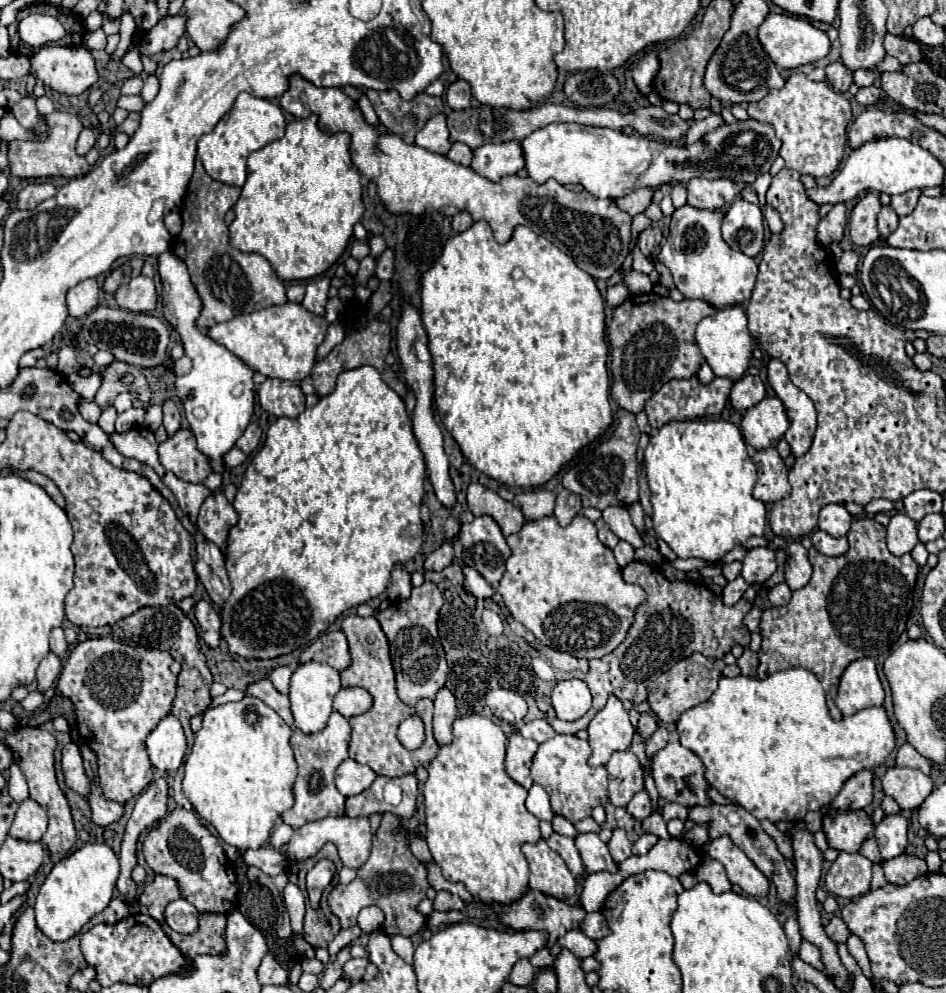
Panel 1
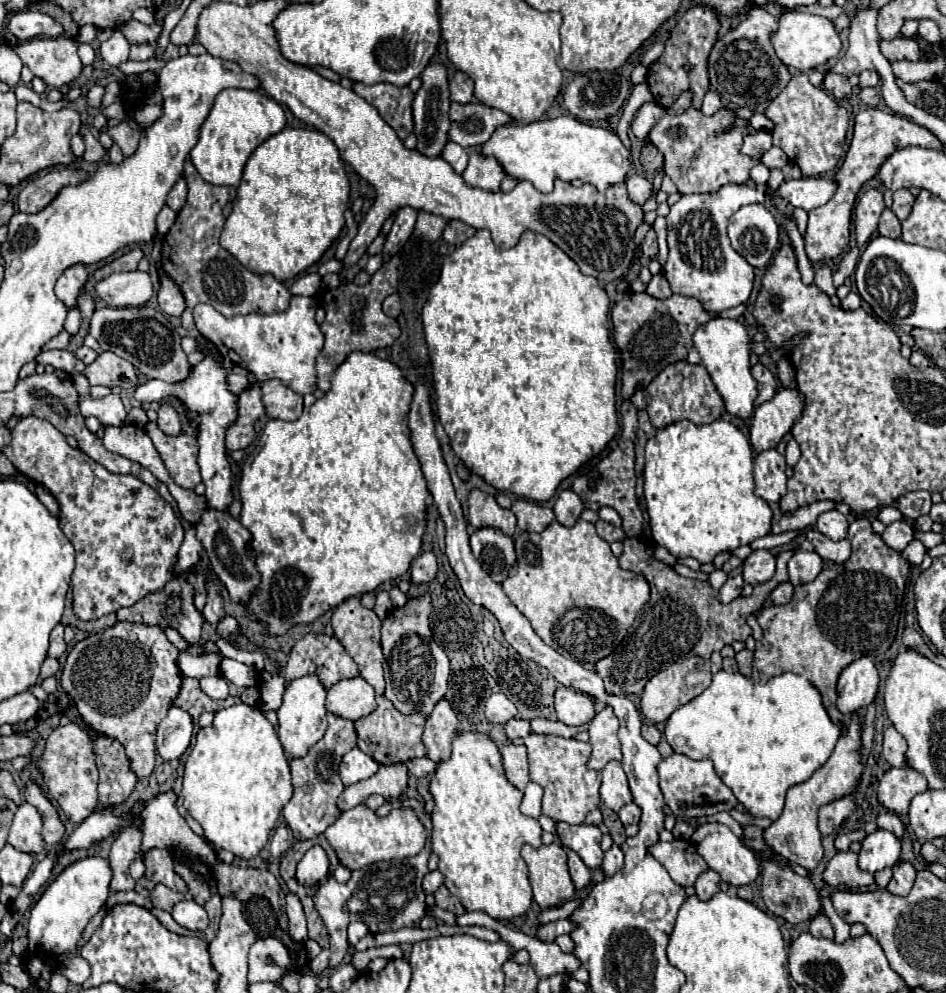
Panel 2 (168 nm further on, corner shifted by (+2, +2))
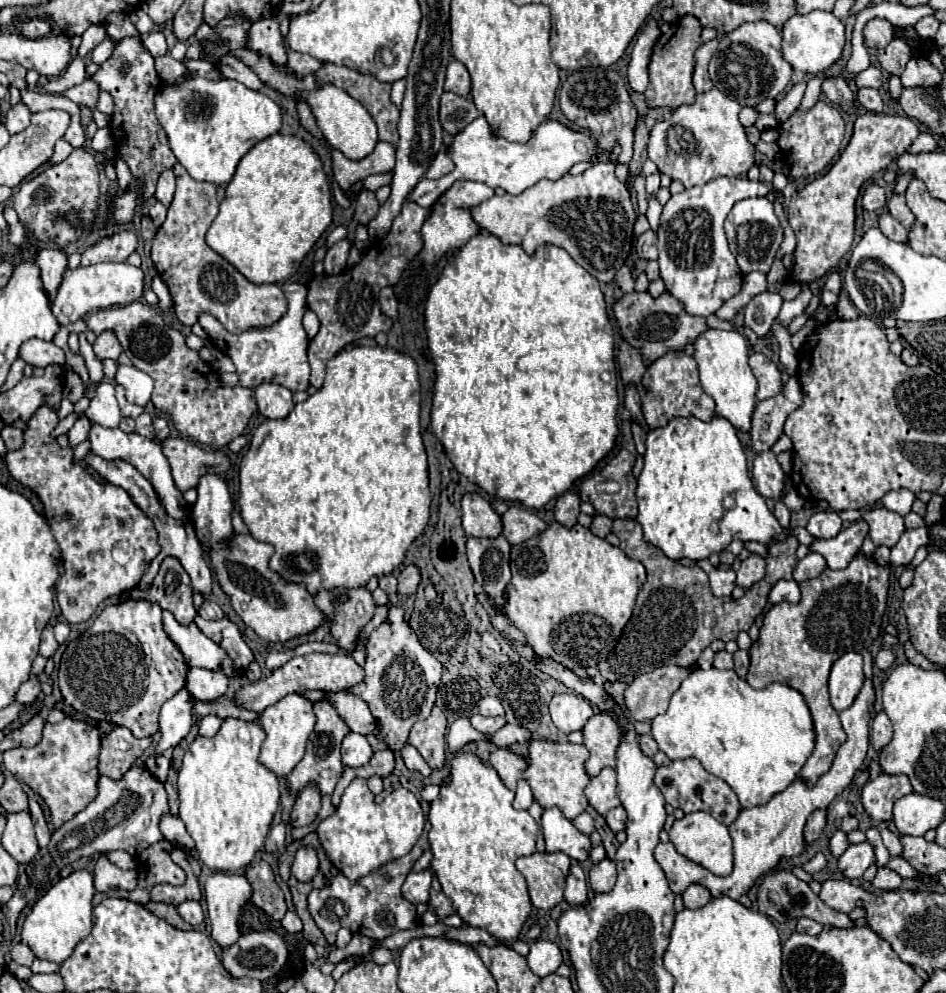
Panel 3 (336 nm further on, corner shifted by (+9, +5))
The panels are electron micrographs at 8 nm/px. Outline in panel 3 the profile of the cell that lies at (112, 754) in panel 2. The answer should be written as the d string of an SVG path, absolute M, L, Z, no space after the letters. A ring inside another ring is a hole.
M114 728L108 736L102 738L102 752L100 752L100 774L118 780L124 772L134 766L136 758L152 744L152 736L136 738L128 728Z

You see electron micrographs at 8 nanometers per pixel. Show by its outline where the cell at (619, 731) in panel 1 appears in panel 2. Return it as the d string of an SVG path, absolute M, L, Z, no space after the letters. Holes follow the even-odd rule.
M603 707L589 723L589 743L593 747L587 767L601 771L607 761L621 759L621 741L617 737L619 723L611 707Z

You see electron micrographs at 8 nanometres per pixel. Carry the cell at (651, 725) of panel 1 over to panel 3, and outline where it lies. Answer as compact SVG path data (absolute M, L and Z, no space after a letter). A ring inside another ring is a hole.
M640 736L640 738L638 738L638 744L640 744L642 752L644 752L646 756L650 756L650 758L658 752L658 744L656 744L656 740L654 740L652 736Z

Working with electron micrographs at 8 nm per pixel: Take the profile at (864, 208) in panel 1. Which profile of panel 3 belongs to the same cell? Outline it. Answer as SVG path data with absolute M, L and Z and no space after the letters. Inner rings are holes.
M870 184L864 192L862 202L866 210L882 210L886 206L886 190L878 184Z

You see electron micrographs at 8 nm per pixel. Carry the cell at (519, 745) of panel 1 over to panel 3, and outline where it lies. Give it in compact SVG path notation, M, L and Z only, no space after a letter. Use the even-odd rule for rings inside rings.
M498 748L490 754L488 764L498 772L500 780L504 782L506 788L516 790L516 782L522 778L524 770L528 768L526 760L514 752L510 752L508 748Z

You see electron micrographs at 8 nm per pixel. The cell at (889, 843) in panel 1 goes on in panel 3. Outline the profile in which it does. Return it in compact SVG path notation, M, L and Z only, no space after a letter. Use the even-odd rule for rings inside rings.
M862 842L862 844L848 846L848 850L838 858L838 870L848 880L862 878L864 870L870 864L874 864L874 848L872 848L870 842Z

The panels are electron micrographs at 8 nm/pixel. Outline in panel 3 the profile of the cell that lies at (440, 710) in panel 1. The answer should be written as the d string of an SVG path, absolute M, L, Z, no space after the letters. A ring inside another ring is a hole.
M432 708L432 714L418 720L412 726L408 744L412 744L432 770L440 770L446 764L446 716L440 708Z

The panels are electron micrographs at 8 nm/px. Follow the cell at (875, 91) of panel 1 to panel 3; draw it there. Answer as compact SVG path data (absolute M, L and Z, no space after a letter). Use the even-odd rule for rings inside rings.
M862 88L862 90L858 90L856 98L858 98L858 102L862 104L862 108L868 110L868 112L876 112L876 114L880 114L882 108L884 108L882 98L880 98L878 90L874 90L874 88Z

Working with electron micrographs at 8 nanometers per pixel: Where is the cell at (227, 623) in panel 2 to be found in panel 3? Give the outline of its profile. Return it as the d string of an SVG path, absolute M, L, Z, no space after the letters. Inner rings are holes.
M196 616L194 622L210 640L214 640L222 650L226 650L226 654L234 660L234 674L242 676L248 670L248 666L254 662L254 654L244 642L238 626L228 618L214 622L214 620L204 620Z

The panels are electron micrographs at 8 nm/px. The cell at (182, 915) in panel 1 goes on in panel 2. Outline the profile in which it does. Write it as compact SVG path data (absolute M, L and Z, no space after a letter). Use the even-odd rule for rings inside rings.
M181 901L173 907L171 911L173 919L185 927L185 929L191 929L191 931L205 931L207 929L207 913L201 905L193 903L193 901Z

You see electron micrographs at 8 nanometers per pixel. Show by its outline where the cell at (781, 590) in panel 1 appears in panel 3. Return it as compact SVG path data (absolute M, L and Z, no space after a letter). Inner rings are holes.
M780 580L772 590L770 590L770 604L780 604L780 602L790 602L796 604L800 600L800 586L794 580Z

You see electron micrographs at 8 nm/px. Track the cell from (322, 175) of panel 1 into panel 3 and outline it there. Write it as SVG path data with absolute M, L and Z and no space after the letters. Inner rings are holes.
M274 134L258 142L236 166L234 178L226 186L220 212L206 232L206 244L226 258L252 284L286 282L300 266L300 260L312 250L316 240L332 222L332 202L326 174L314 150L296 136Z

